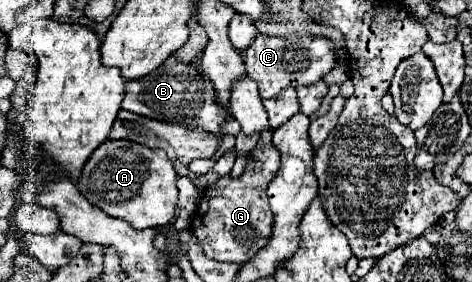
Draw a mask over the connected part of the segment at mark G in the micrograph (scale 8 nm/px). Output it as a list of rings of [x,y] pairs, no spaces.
[[[265,145],[265,149],[255,147],[251,157],[255,157],[255,165],[247,165],[239,177],[233,179],[231,175],[225,175],[215,185],[207,187],[199,209],[193,215],[193,233],[209,259],[243,265],[251,261],[251,257],[267,245],[267,237],[271,237],[273,213],[265,189],[279,169],[279,151],[273,145]]]

